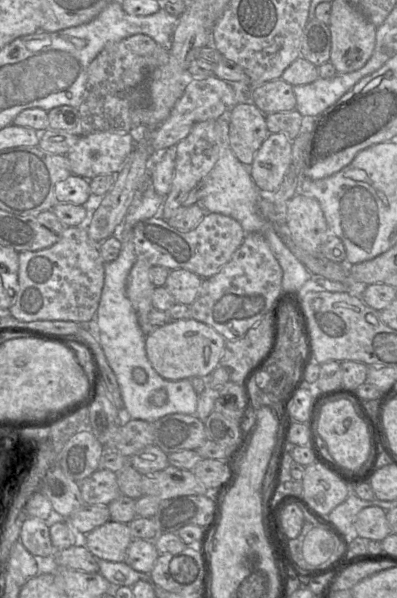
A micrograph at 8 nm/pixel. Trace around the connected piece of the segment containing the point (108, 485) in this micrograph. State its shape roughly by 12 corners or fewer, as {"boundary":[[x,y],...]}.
{"boundary":[[98,469],[79,482],[85,504],[121,495],[117,474]]}

